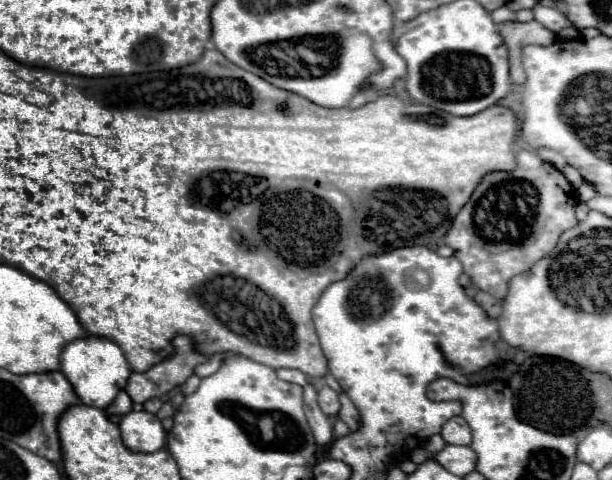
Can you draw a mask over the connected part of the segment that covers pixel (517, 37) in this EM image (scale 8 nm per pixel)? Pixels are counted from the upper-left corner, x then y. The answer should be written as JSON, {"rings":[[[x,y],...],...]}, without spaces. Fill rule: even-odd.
{"rings":[[[538,21],[528,23],[502,23],[500,35],[506,43],[506,49],[510,53],[510,77],[512,83],[520,85],[526,81],[524,69],[522,69],[522,47],[534,43],[534,45],[550,45],[556,41],[556,33],[542,27]]]}

